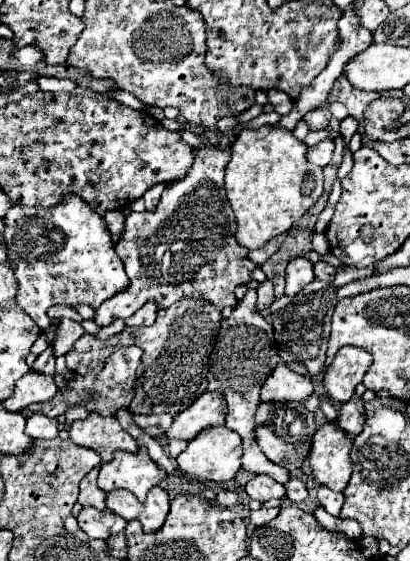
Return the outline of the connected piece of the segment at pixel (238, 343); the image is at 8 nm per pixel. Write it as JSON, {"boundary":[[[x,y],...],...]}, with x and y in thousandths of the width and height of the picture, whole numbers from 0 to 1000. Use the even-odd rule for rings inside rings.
{"boundary":[[[605,517],[600,528],[585,535],[580,549],[566,553],[561,567],[546,570],[546,585],[537,585],[532,610],[512,635],[512,660],[507,660],[507,695],[541,699],[556,713],[556,742],[551,759],[585,774],[595,788],[595,809],[590,809],[590,834],[610,845],[654,845],[683,863],[698,863],[707,856],[707,845],[698,834],[663,827],[649,820],[639,802],[624,791],[620,777],[620,738],[634,720],[634,692],[639,677],[668,660],[678,649],[678,620],[668,613],[663,581],[649,567],[639,567],[624,556],[624,517]],[[580,581],[580,585],[561,585]]]}

